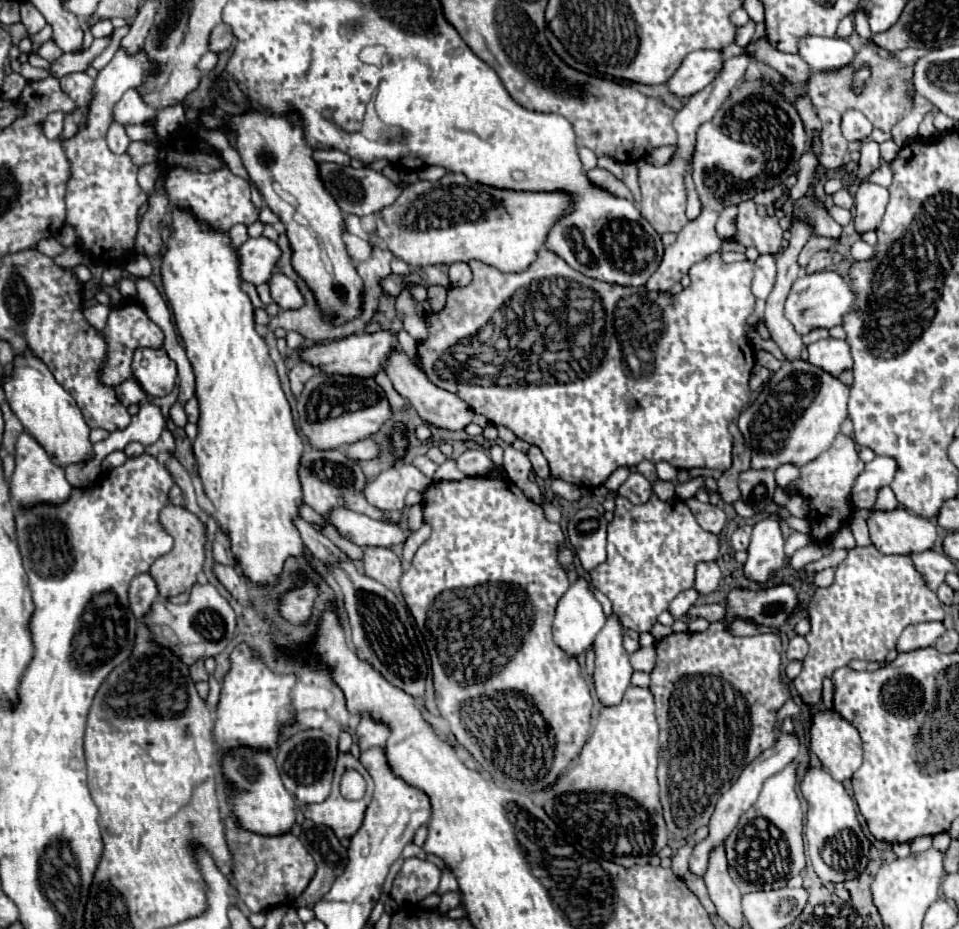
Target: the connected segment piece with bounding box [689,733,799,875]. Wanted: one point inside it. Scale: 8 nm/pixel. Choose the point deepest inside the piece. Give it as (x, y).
(743, 793)

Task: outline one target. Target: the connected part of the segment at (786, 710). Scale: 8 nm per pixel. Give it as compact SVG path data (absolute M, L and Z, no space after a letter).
M792 698L787 700L783 707L777 713L777 721L775 721L775 731L779 731L785 717L793 717L800 714L801 706L797 705Z

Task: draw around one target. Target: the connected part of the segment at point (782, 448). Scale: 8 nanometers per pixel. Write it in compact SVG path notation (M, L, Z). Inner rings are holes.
M781 357L781 361L783 361L781 369L771 375L769 383L763 385L761 393L757 395L757 399L739 415L739 431L743 433L745 443L751 447L751 467L753 467L753 469L771 469L771 471L775 471L779 465L785 465L785 463L791 463L791 465L795 465L795 467L803 467L807 461L813 461L815 457L819 457L823 451L827 451L827 449L831 447L831 441L835 439L835 435L839 433L841 423L843 423L845 417L847 417L847 401L849 401L849 387L847 387L847 385L843 385L837 377L833 377L833 375L821 371L819 367L815 367L815 365L807 363L807 361L785 361L783 357Z

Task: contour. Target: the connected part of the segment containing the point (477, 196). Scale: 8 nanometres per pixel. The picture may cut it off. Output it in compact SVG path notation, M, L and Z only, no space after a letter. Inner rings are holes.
M447 173L437 183L415 181L407 185L397 201L379 213L377 235L387 243L393 255L411 267L477 259L491 267L497 267L503 273L521 273L537 259L537 251L545 247L545 239L555 221L567 217L567 213L571 213L569 193L523 193L513 189L497 189L469 181L459 173Z

